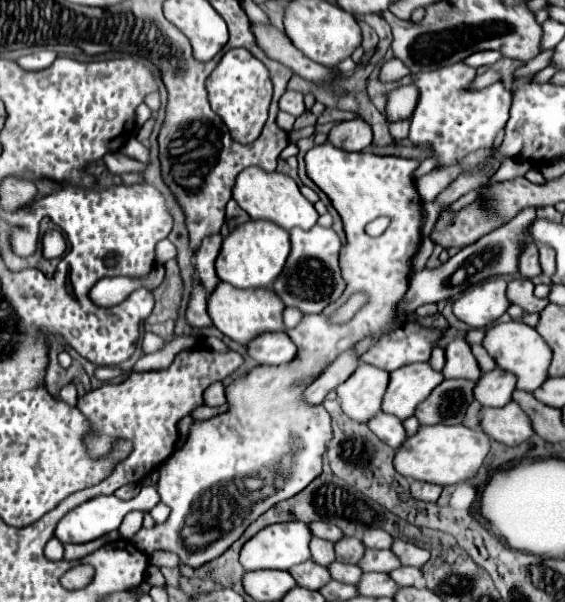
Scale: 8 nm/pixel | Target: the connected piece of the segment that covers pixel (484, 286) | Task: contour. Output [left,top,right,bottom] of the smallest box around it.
[452,276,510,328]

